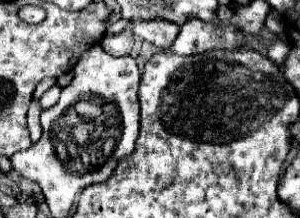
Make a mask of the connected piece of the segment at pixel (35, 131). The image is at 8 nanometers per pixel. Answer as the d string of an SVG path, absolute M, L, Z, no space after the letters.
M32 101L30 103L30 109L28 109L28 131L30 131L30 139L36 143L38 139L40 139L40 133L42 133L42 129L40 129L40 103L38 101Z

